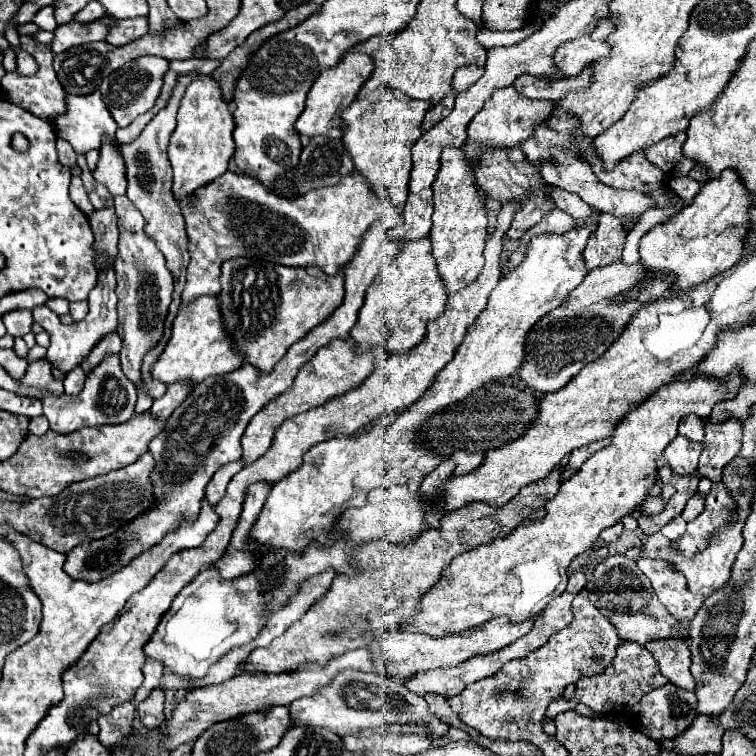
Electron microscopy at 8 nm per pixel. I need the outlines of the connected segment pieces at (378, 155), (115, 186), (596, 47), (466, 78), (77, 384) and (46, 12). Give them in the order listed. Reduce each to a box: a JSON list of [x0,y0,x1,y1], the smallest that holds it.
[[341,89,431,209],[93,141,127,195],[553,35,609,77],[453,65,483,93],[63,367,85,395],[33,5,57,31]]

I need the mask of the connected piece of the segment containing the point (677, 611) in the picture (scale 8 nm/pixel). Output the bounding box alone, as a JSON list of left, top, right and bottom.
[637,559,705,619]

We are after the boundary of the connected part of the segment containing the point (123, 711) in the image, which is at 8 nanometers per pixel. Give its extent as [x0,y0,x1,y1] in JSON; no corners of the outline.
[99,703,135,747]

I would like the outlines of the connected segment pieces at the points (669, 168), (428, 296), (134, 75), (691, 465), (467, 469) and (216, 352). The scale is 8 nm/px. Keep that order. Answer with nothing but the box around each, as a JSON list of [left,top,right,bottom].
[[645,133,693,177],[349,237,447,355],[101,57,167,127],[663,435,705,475],[451,451,483,475],[151,297,241,385]]

